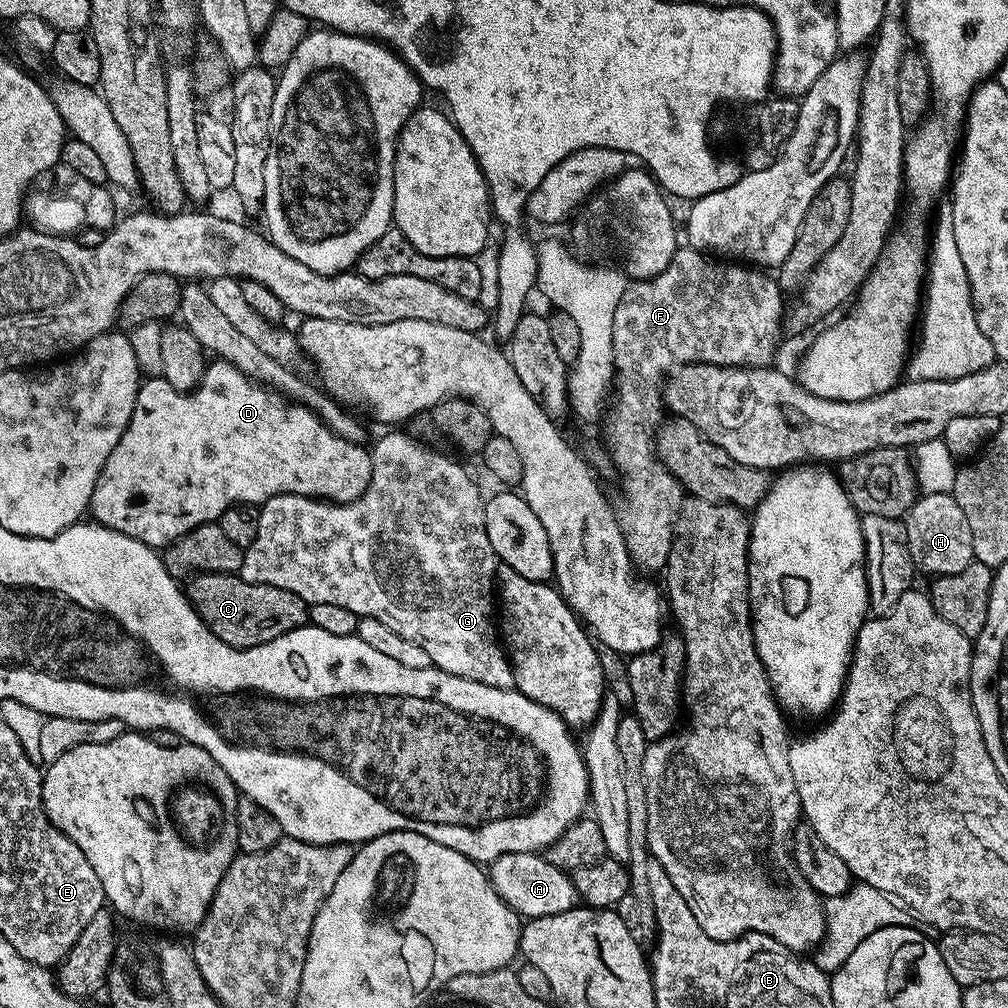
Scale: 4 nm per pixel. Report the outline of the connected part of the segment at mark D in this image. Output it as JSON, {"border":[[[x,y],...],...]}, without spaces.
{"border":[[[219,358],[213,359],[205,367],[200,384],[191,392],[179,392],[163,378],[155,379],[145,379],[141,383],[138,398],[134,402],[134,414],[130,414],[130,422],[122,438],[118,438],[118,446],[110,450],[110,458],[106,458],[106,466],[102,466],[102,474],[98,474],[98,482],[94,486],[90,516],[95,523],[101,524],[106,530],[126,534],[128,539],[142,542],[153,550],[163,550],[178,538],[185,536],[190,530],[203,524],[219,521],[220,515],[231,504],[263,502],[282,494],[314,496],[322,500],[330,500],[334,504],[349,504],[368,488],[368,478],[372,470],[372,454],[365,445],[346,442],[346,438],[334,434],[305,404],[297,404],[295,400],[289,400],[273,388],[256,383],[230,362]]]}

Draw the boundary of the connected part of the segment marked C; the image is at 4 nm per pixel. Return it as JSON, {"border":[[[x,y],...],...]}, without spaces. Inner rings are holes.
{"border":[[[202,572],[187,581],[186,600],[199,614],[203,627],[222,638],[233,650],[247,650],[254,646],[272,644],[274,638],[287,636],[290,630],[309,623],[309,605],[298,594],[278,586],[246,582],[231,572]]]}

